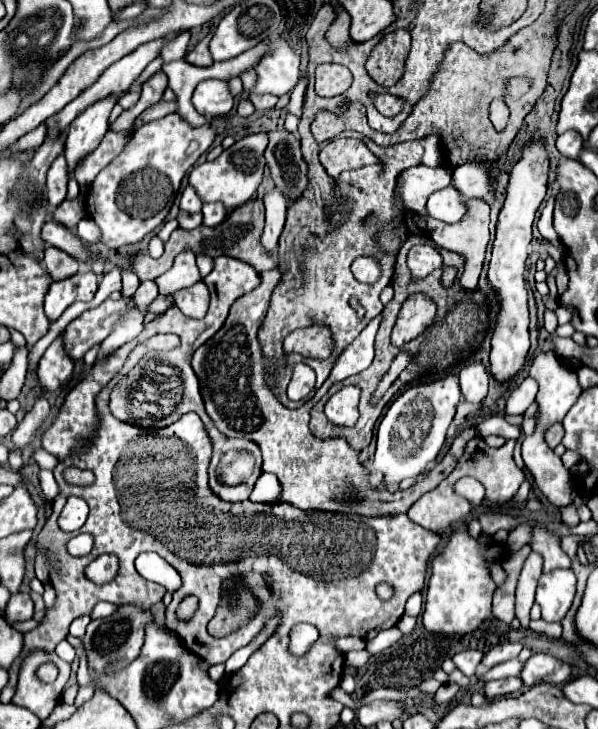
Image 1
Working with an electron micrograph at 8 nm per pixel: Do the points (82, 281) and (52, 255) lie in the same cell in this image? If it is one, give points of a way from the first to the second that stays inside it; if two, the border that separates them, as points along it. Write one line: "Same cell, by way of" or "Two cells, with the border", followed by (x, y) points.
Two cells, with the border (51, 282), (64, 280), (65, 278), (70, 278), (82, 269)

